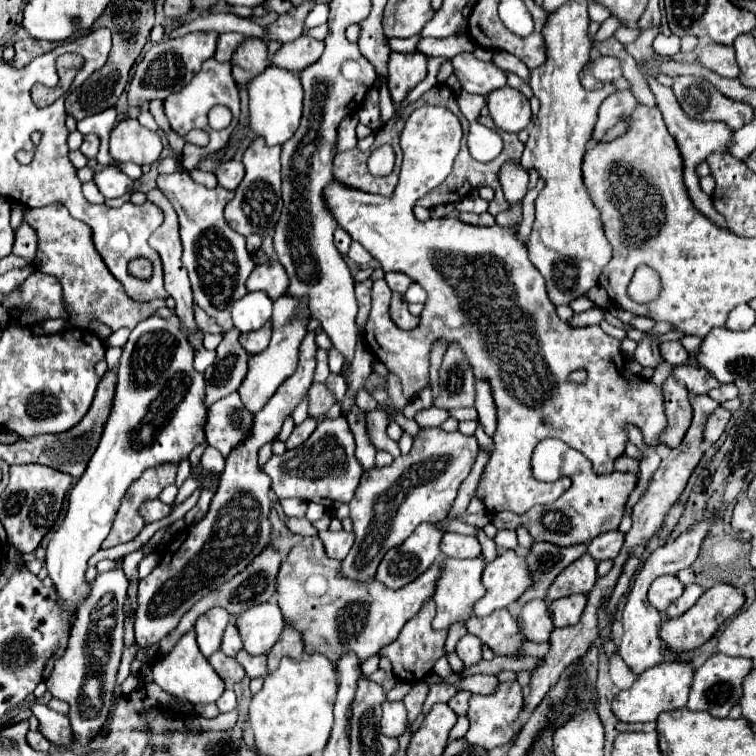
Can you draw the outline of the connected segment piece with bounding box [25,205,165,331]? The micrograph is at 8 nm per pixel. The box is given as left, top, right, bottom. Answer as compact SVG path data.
M63 205L25 209L25 223L29 223L29 227L33 227L37 233L37 255L33 267L41 273L55 275L61 281L65 305L71 313L73 325L87 329L89 321L97 317L113 331L117 331L119 327L133 329L139 321L151 317L159 307L165 307L163 299L155 299L149 303L137 303L129 299L121 283L109 273L109 269L105 269L103 259L97 255L89 227L73 219Z

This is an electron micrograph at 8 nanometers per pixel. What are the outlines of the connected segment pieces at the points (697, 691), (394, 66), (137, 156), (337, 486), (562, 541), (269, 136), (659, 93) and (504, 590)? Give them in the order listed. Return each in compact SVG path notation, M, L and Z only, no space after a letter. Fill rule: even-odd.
M721 653L709 657L703 663L703 667L699 667L695 671L687 707L691 711L709 711L713 717L727 717L731 707L737 705L743 695L741 681L751 671L751 667L753 667L753 663L745 657L729 657L729 655L721 655Z
M391 53L389 57L389 91L393 103L399 105L407 93L425 79L427 75L427 57L423 53Z
M123 119L111 131L109 153L117 163L133 161L137 165L151 165L159 159L161 149L159 135L139 125L137 119Z
M339 417L333 421L321 421L313 435L301 447L289 449L281 457L273 455L263 465L263 473L271 477L271 487L279 499L295 497L309 503L321 503L327 509L337 509L353 499L363 469L355 459L353 433L347 421Z
M545 439L535 447L533 473L569 475L573 479L573 483L571 483L569 491L565 491L565 495L561 495L561 499L557 499L551 505L537 505L537 507L529 509L525 515L495 513L493 525L497 529L513 529L513 531L517 531L517 527L525 527L535 541L553 543L559 547L587 543L593 537L597 537L599 533L617 529L619 521L623 517L627 497L637 485L637 477L633 473L613 471L609 475L597 475L592 470L591 462L584 455L557 439Z
M269 65L261 75L255 75L247 83L249 93L249 119L251 129L265 137L267 145L283 145L299 127L301 109L303 109L303 89L299 83L299 75L293 71L285 71L281 67Z
M649 77L649 89L653 91L653 95L657 97L657 105L659 105L659 111L663 113L663 119L665 119L665 125L669 129L669 133L673 135L673 139L677 141L677 147L681 151L681 157L683 157L683 179L685 179L685 187L689 191L689 197L693 201L693 205L709 219L713 221L717 227L721 229L727 229L725 227L725 217L723 215L717 215L717 211L713 211L713 203L711 203L711 197L705 195L699 187L699 177L695 173L697 165L701 161L705 161L711 153L725 153L725 143L729 143L729 139L733 137L733 131L729 131L729 127L725 127L725 123L701 123L697 119L689 119L689 115L685 115L685 111L681 111L675 95L673 95L673 89L669 87L663 87L655 81L655 77Z
M505 551L487 563L483 571L483 587L487 593L475 605L475 615L485 617L497 609L505 609L527 591L529 583L531 579L525 555L521 551Z

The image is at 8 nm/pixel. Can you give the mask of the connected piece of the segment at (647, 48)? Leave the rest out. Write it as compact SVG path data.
M647 27L647 29L639 29L639 37L629 43L625 49L629 51L629 55L633 55L633 59L637 61L637 67L643 68L645 62L655 56L653 49L653 40L661 32L661 27Z

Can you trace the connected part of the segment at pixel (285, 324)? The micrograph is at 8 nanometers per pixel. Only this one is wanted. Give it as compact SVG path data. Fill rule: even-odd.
M283 295L281 299L277 299L273 303L273 337L271 337L271 343L265 351L253 355L249 359L249 371L247 371L247 377L243 379L241 387L239 387L239 395L241 395L241 401L245 405L245 409L249 413L257 413L261 411L261 407L265 407L265 403L273 397L273 393L277 391L277 387L297 369L297 349L303 341L303 337L307 335L307 323L309 323L309 315L307 315L307 305L305 301L299 301L293 299L293 297L287 297ZM295 309L301 309L297 319L291 319L289 317L293 315Z

